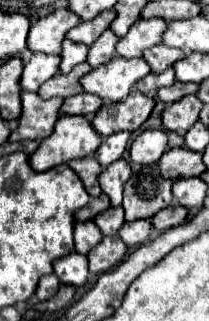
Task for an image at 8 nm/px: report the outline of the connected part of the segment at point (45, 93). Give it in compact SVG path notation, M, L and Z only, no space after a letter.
M82 62L78 66L72 68L70 74L56 74L52 76L50 80L46 80L40 88L38 88L38 96L42 98L54 98L54 96L60 96L60 98L68 98L68 96L74 96L74 94L80 94L82 92L82 86L80 86L80 76L88 74L92 68L88 62Z

